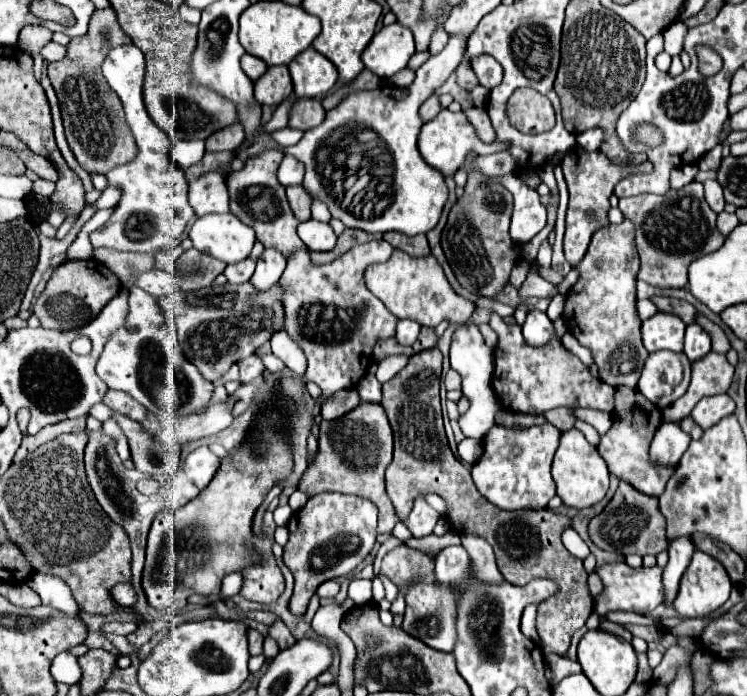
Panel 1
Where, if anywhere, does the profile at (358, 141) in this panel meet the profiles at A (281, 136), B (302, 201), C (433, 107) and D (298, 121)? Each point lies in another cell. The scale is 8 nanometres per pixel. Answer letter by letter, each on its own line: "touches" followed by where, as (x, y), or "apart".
A: touches (294, 143)
B: touches (307, 191)
C: touches (420, 106)
D: touches (318, 124)

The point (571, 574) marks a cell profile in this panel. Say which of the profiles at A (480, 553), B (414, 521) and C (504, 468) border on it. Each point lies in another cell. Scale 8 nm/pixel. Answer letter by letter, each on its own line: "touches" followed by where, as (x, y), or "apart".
A: touches (492, 549)
B: touches (412, 505)
C: touches (493, 503)

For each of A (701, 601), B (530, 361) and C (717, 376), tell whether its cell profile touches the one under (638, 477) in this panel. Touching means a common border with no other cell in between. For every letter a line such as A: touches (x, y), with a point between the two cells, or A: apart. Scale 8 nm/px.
A: apart
B: touches (613, 399)
C: touches (661, 414)

